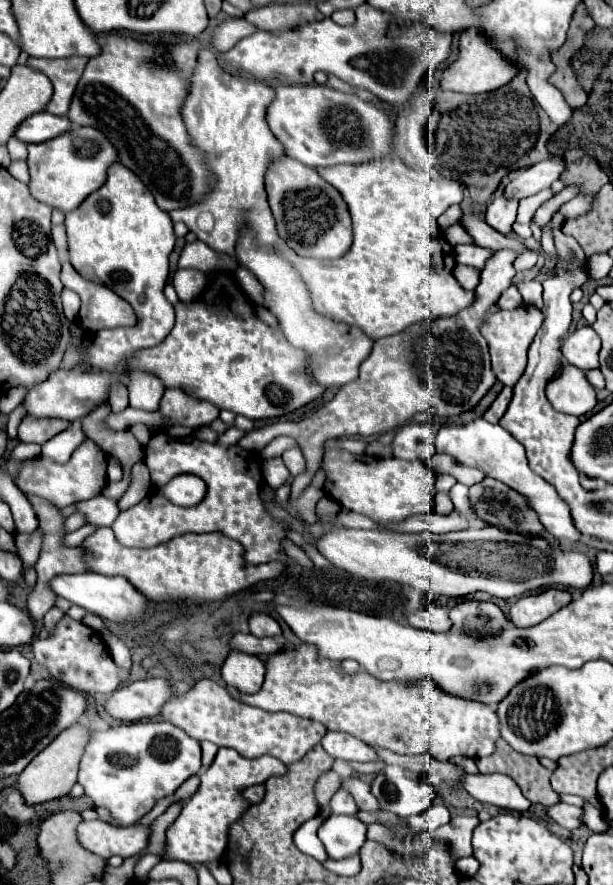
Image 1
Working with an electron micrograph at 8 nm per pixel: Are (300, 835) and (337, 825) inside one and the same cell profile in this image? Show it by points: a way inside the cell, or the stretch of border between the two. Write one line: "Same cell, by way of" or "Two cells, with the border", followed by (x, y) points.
Two cells, with the border (324, 819), (319, 829), (319, 837), (327, 851), (328, 859)

